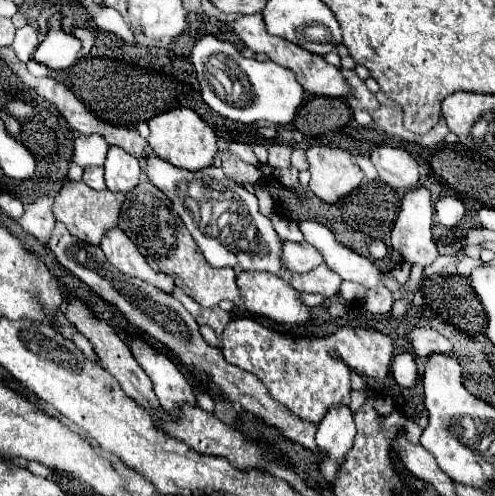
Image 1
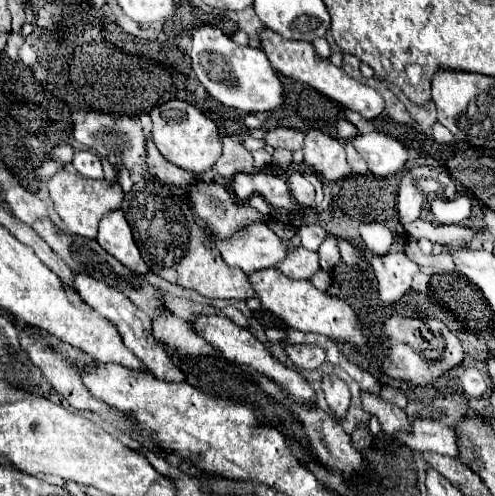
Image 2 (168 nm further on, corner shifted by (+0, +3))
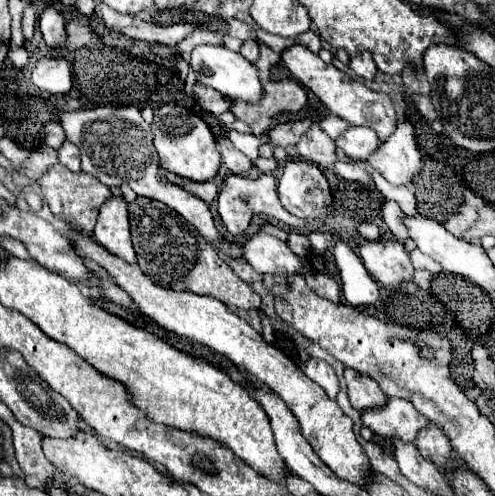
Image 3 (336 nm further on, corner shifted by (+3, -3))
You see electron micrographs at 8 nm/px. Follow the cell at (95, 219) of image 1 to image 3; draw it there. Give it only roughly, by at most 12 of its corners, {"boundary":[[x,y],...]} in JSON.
{"boundary":[[56,163],[38,185],[54,215],[92,233],[112,195]]}

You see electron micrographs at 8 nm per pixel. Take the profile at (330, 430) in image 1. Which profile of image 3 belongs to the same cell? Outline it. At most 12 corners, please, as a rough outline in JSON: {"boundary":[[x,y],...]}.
{"boundary":[[310,357],[304,373],[336,399],[338,379],[326,361]]}

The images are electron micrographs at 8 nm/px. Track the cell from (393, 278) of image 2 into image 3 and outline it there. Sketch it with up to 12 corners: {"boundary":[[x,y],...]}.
{"boundary":[[364,241],[358,255],[384,287],[414,275],[400,241]]}

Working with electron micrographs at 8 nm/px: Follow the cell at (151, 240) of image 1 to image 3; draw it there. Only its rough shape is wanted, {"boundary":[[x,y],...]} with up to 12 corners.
{"boundary":[[128,205],[144,275],[174,291],[260,309],[250,289],[184,217]]}

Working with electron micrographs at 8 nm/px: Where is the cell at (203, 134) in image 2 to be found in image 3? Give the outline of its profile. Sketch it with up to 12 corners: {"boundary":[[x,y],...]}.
{"boundary":[[154,111],[160,165],[190,181],[210,181],[220,153],[192,111]]}

